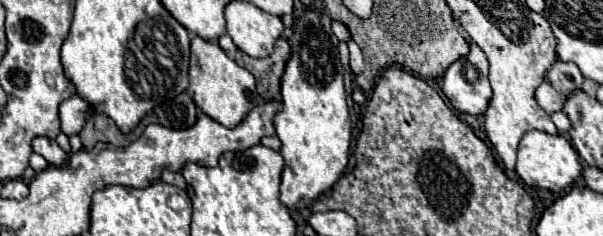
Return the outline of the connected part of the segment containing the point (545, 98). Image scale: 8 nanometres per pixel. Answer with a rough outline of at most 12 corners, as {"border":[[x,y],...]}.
{"border":[[548,82],[536,90],[536,100],[548,114],[562,110],[562,98]]}

